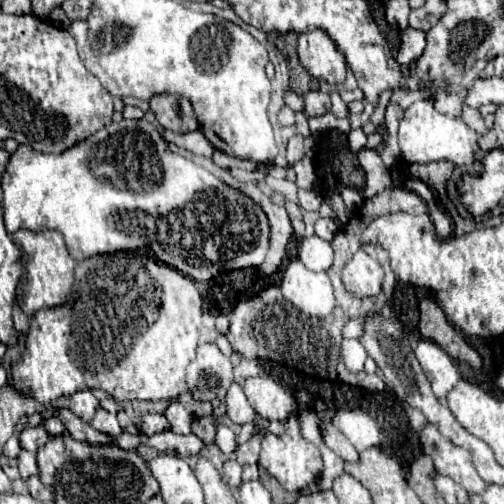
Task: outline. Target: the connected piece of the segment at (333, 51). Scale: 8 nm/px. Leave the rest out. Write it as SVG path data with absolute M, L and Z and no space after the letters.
M312 30L298 38L298 58L302 66L318 80L328 84L342 84L346 80L348 64L334 40L324 30Z

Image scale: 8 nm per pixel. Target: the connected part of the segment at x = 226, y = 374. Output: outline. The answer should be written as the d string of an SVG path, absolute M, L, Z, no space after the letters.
M200 344L198 354L188 366L186 380L196 400L224 398L232 384L232 364L216 344Z

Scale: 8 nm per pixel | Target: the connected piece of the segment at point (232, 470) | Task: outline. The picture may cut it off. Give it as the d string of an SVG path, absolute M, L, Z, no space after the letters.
M226 460L226 462L224 462L224 478L226 478L228 484L240 486L240 484L242 484L240 474L242 474L242 466L236 464L236 460Z

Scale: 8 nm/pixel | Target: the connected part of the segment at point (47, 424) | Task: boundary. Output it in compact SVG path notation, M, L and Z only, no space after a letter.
M48 418L48 420L42 422L42 426L44 426L52 436L62 436L62 434L66 434L66 428L64 428L64 424L62 424L58 418Z

